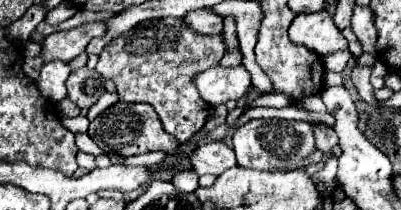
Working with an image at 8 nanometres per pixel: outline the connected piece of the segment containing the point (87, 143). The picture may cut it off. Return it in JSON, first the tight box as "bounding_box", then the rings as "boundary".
{"bounding_box":[75,134,107,156],"boundary":[[[75,134],[75,136],[77,136],[77,148],[79,148],[81,152],[89,152],[89,154],[93,154],[93,156],[107,154],[107,152],[103,152],[87,134]]]}

